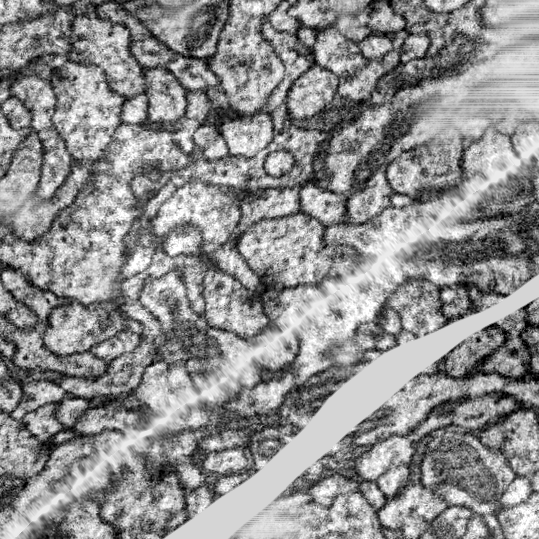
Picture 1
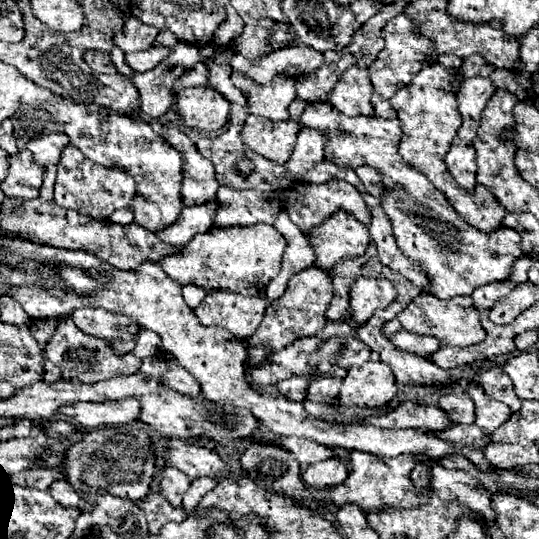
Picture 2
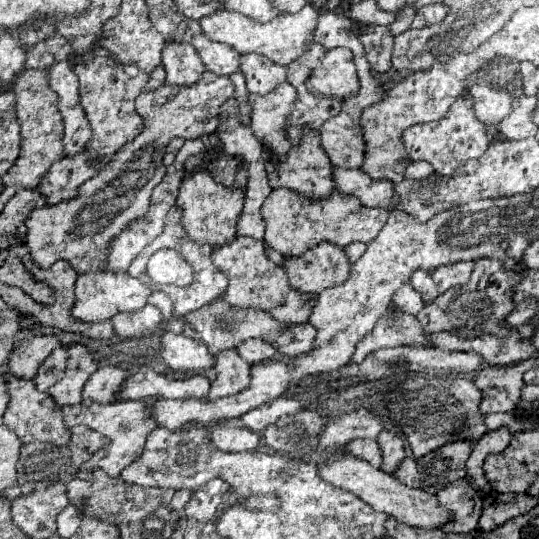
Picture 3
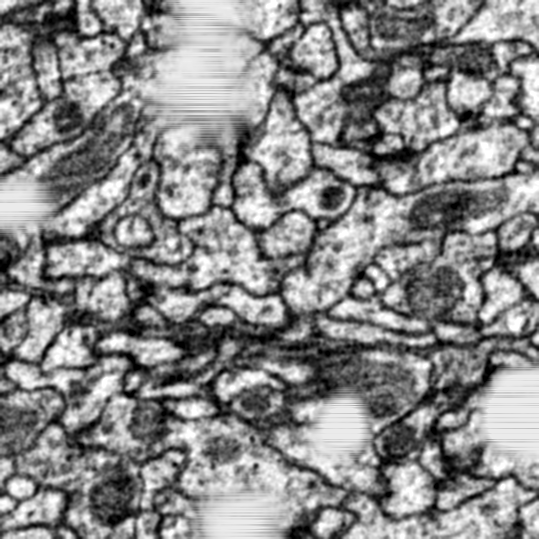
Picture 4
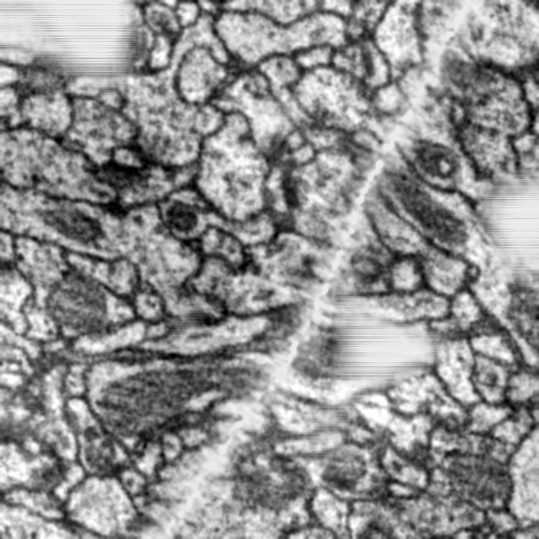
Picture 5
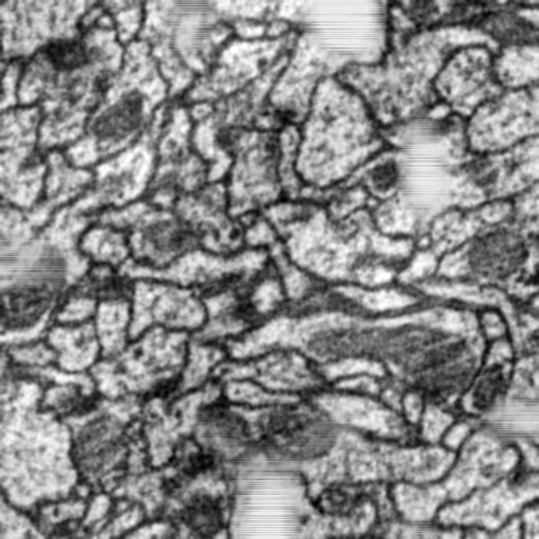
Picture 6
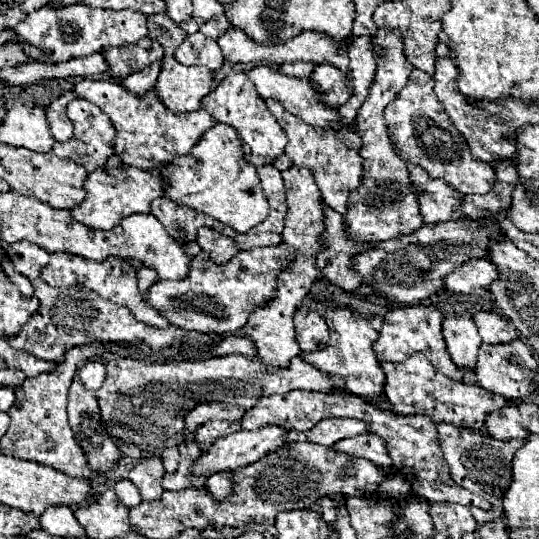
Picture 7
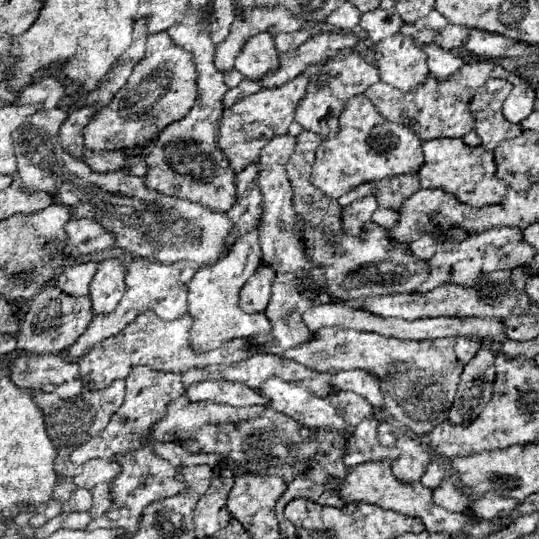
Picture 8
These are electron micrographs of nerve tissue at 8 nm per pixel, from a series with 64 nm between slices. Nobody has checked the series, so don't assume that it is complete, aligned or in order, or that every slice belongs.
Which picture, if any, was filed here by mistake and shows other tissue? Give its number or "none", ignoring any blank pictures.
none

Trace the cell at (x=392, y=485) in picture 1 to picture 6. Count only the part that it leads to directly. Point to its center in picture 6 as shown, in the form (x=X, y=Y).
(x=434, y=422)

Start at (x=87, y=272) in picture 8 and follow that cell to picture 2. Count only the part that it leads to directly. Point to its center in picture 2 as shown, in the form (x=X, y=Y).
(x=524, y=369)

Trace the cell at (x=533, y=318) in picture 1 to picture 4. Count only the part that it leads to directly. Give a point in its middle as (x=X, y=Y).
(x=514, y=235)

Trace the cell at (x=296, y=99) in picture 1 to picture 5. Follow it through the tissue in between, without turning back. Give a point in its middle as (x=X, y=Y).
(x=199, y=75)

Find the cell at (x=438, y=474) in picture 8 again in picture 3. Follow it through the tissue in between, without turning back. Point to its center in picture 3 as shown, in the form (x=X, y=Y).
(x=408, y=475)

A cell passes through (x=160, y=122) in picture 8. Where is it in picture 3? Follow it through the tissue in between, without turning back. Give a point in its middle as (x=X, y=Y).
(x=108, y=91)

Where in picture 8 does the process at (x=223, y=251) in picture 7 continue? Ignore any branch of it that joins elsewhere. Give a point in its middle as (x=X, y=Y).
(x=354, y=217)

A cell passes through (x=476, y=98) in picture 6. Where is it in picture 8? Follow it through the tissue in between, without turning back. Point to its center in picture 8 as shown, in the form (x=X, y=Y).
(x=487, y=104)

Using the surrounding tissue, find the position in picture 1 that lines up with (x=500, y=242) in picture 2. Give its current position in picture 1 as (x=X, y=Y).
(x=21, y=246)

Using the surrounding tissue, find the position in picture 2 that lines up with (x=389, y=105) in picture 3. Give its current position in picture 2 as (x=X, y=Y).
(x=148, y=149)

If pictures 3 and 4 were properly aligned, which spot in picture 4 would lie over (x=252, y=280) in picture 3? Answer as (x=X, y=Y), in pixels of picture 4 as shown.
(x=219, y=250)

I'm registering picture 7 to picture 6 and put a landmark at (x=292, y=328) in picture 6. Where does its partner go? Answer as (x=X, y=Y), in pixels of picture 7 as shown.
(x=282, y=369)

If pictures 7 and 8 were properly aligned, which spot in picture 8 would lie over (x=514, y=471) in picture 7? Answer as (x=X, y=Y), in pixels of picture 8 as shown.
(x=46, y=426)

